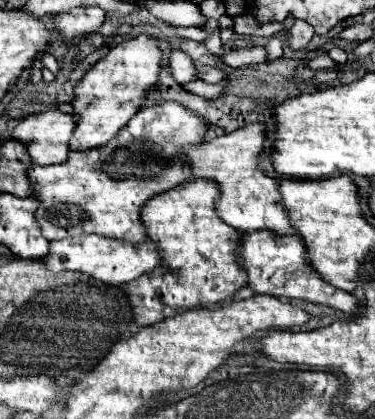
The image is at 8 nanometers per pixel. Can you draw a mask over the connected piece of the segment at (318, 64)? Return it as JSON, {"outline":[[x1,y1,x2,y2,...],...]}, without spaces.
{"outline":[[327,54,315,57,314,59,305,62,305,65,314,71,323,68,331,69,339,66,339,64,332,60]]}

